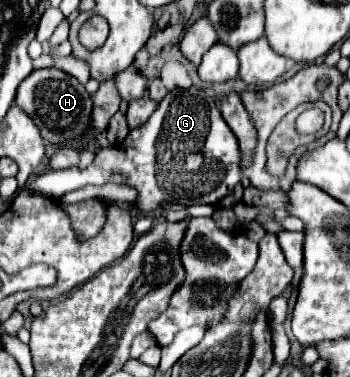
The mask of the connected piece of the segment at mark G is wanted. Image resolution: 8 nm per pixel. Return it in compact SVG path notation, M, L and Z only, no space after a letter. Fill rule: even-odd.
M174 89L160 101L152 117L138 129L130 131L128 137L116 147L106 147L96 153L96 159L84 171L48 171L46 175L32 177L28 187L44 191L52 197L62 197L64 193L78 189L82 185L104 185L110 173L124 173L128 185L138 189L138 209L148 215L158 209L162 199L186 197L200 199L200 203L216 205L222 197L230 195L234 185L240 181L240 149L238 139L224 123L216 99L204 89Z

